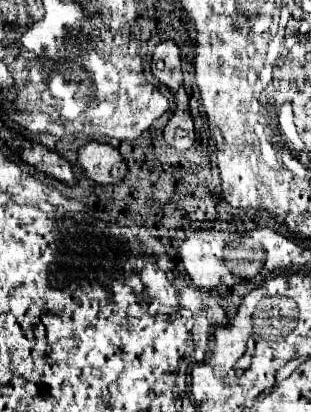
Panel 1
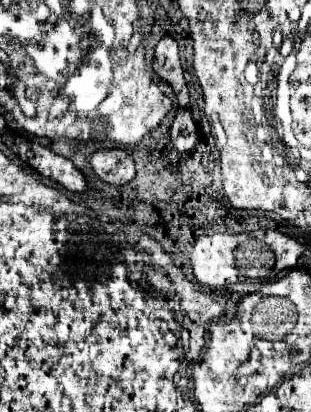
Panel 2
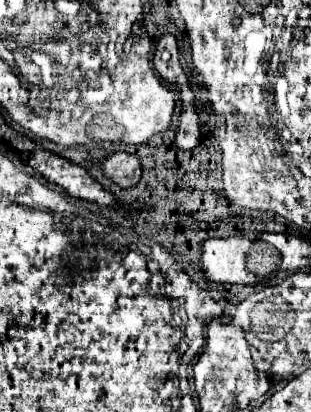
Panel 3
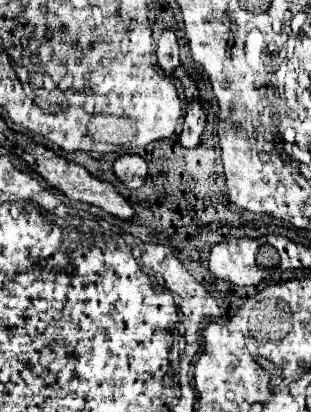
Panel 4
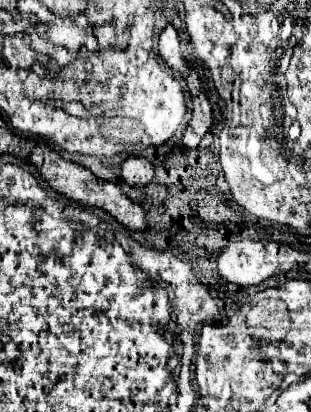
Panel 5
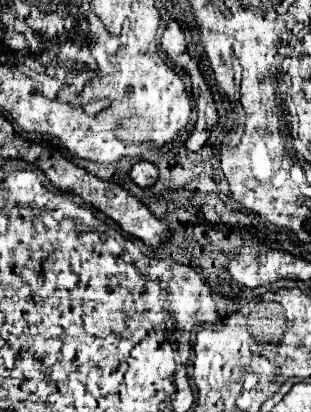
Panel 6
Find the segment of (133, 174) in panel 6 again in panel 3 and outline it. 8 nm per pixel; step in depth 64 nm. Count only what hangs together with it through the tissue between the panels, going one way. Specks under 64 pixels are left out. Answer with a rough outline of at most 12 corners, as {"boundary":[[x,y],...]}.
{"boundary":[[116,152],[102,170],[122,188],[136,186],[142,176],[138,156]]}

